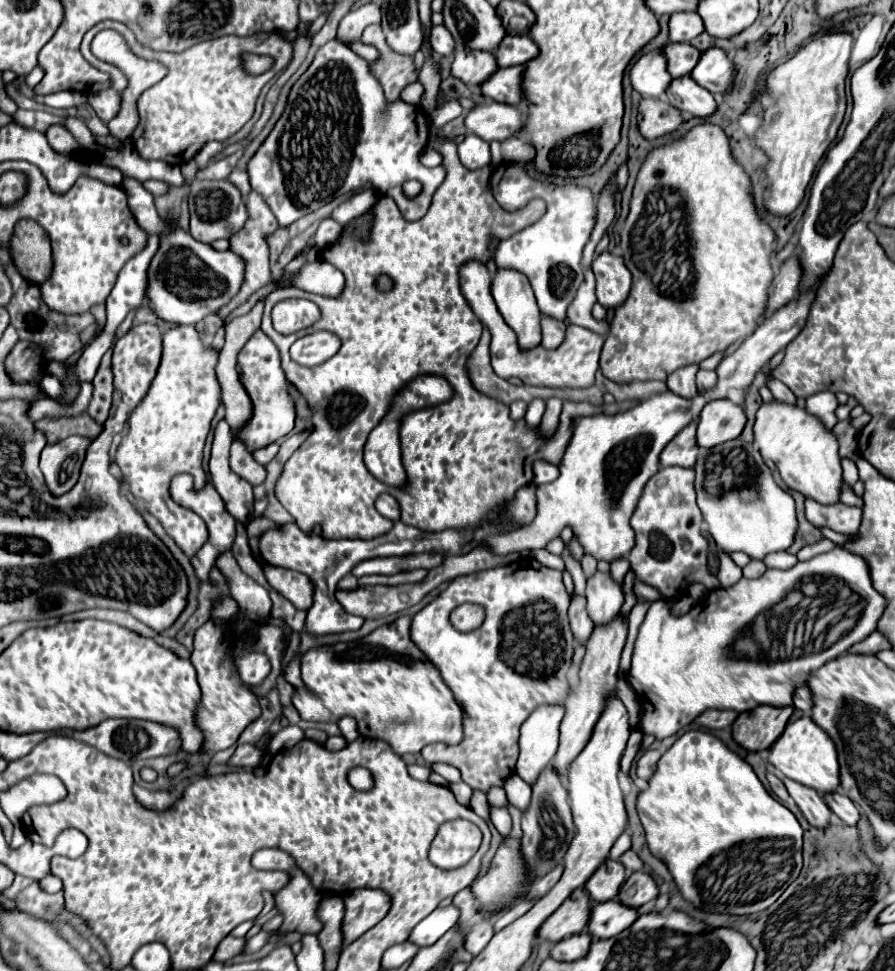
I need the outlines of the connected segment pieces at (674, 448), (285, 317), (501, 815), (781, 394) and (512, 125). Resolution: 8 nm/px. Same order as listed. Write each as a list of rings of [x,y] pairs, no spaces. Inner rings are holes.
[[[688,425],[674,441],[668,443],[668,447],[660,455],[660,465],[680,465],[694,469],[696,455],[698,455],[698,443],[696,443],[696,425]]]
[[[286,299],[272,309],[272,321],[278,333],[296,333],[314,325],[318,319],[320,309],[306,299]]]
[[[492,807],[492,825],[498,829],[498,833],[502,837],[508,837],[510,835],[510,827],[512,827],[512,819],[510,819],[510,813],[506,807]]]
[[[768,379],[768,389],[772,391],[772,395],[774,395],[778,401],[800,405],[800,401],[796,399],[796,395],[794,395],[794,393],[784,385],[784,383],[780,383],[778,379]]]
[[[492,101],[470,109],[464,119],[464,125],[468,133],[474,133],[488,143],[504,141],[508,137],[518,135],[518,131],[522,129],[522,113],[514,105]]]

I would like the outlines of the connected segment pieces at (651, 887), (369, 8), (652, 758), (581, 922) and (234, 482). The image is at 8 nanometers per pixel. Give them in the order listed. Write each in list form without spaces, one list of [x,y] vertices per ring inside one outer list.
[[[636,871],[632,873],[620,887],[620,903],[628,905],[628,907],[640,907],[652,899],[656,899],[658,895],[658,887],[654,883],[654,879],[644,873],[644,871]]]
[[[368,3],[357,9],[350,10],[339,23],[337,37],[343,43],[351,43],[352,39],[360,39],[362,31],[372,25],[380,23],[382,11],[378,3]]]
[[[648,749],[648,751],[644,751],[642,755],[640,755],[640,759],[638,759],[638,767],[636,767],[636,773],[638,773],[638,777],[640,779],[650,779],[652,777],[652,773],[656,771],[656,763],[658,763],[658,759],[660,759],[660,751],[658,749]]]
[[[584,889],[572,891],[572,895],[540,925],[540,931],[536,933],[536,937],[556,943],[568,935],[584,931],[588,923],[590,907],[592,907],[592,901],[588,899]]]
[[[222,419],[214,429],[208,469],[212,475],[212,483],[222,497],[226,509],[238,522],[245,523],[245,519],[250,517],[253,510],[253,488],[248,485],[248,481],[232,473],[228,465],[230,445],[232,431],[230,425]]]

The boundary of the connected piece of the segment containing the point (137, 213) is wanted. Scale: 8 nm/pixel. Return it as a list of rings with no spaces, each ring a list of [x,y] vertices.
[[[124,177],[124,181],[122,181],[122,189],[128,195],[128,205],[130,205],[132,215],[136,217],[136,221],[146,231],[150,231],[154,235],[160,235],[162,221],[160,221],[160,215],[154,207],[152,195],[142,187],[142,183],[136,183],[134,179],[128,179],[128,177]]]

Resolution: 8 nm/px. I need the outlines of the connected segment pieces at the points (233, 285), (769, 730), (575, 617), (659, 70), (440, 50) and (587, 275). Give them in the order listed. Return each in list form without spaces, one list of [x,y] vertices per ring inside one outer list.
[[[168,213],[170,229],[160,235],[160,247],[148,267],[148,307],[160,321],[194,325],[226,305],[240,289],[244,279],[244,261],[232,251],[214,251],[210,245],[196,241],[188,231],[176,225],[174,213]]]
[[[756,707],[756,711],[746,711],[732,723],[732,739],[748,751],[768,749],[784,731],[792,707]]]
[[[574,595],[572,603],[570,603],[570,609],[568,609],[568,621],[570,621],[570,629],[572,629],[572,635],[576,639],[576,643],[580,645],[586,645],[586,641],[590,639],[592,635],[592,621],[586,613],[586,599],[580,597],[580,595]]]
[[[660,51],[644,53],[632,67],[630,67],[630,83],[642,97],[664,99],[668,83],[672,77],[666,71],[666,59]]]
[[[434,25],[432,27],[430,45],[434,45],[434,51],[440,57],[452,57],[452,53],[454,53],[454,39],[444,25]]]
[[[586,267],[584,269],[584,281],[574,297],[574,301],[568,307],[568,321],[572,325],[580,325],[598,333],[606,333],[608,327],[602,321],[596,321],[592,317],[592,307],[596,303],[596,293],[594,293],[594,273]]]

